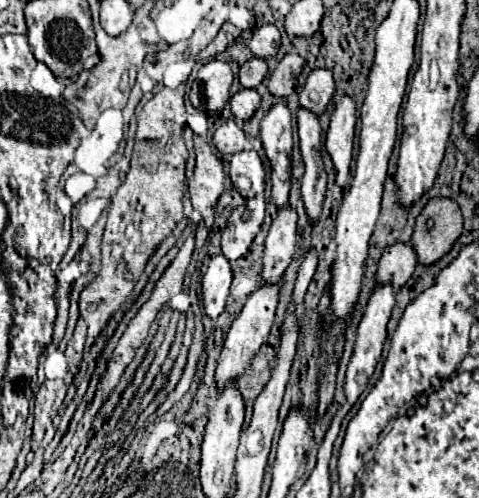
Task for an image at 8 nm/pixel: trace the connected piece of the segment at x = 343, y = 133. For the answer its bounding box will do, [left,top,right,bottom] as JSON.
[326,96,356,190]

